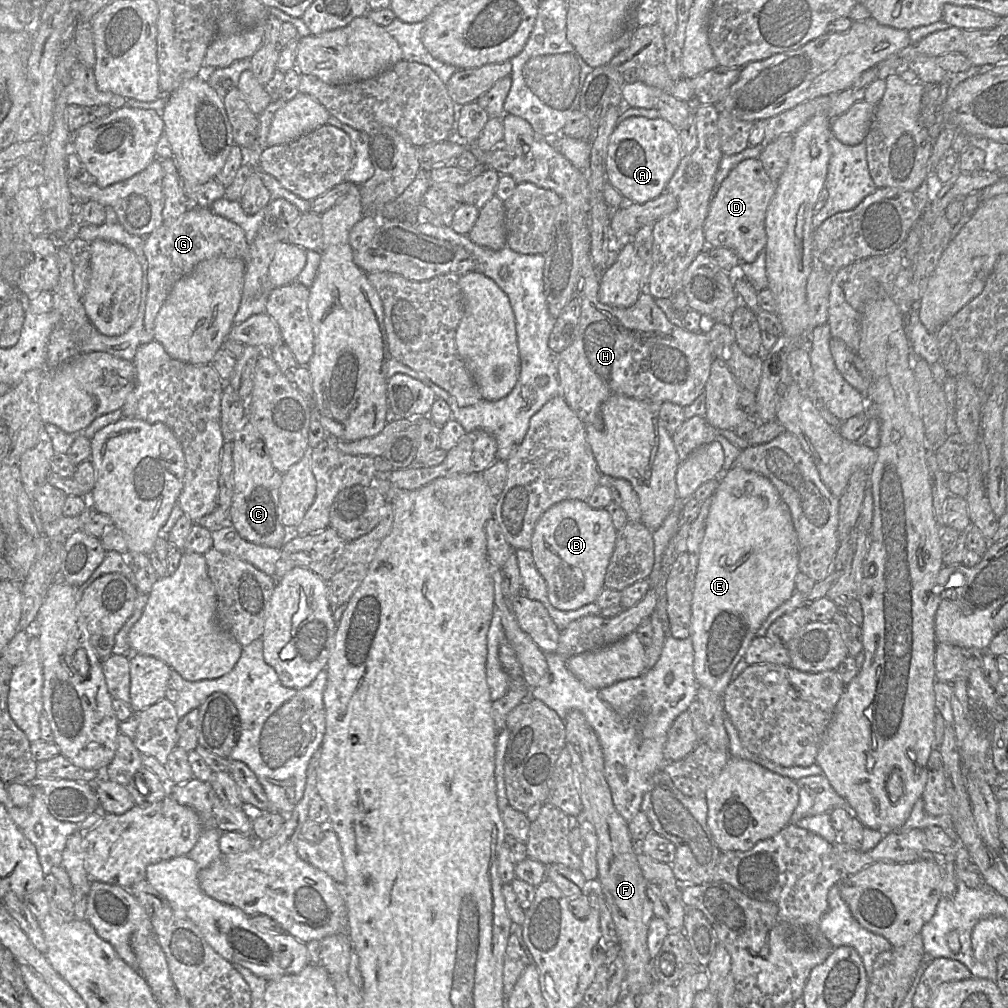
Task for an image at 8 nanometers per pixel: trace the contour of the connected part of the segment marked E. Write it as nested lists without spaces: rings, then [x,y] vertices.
[[[731,467],[719,477],[719,484],[712,495],[712,503],[707,516],[705,534],[700,545],[691,606],[691,638],[694,649],[694,674],[698,685],[722,696],[731,682],[731,676],[735,667],[739,661],[744,658],[751,641],[757,636],[757,631],[763,622],[771,612],[787,601],[796,589],[795,578],[799,572],[799,546],[790,510],[768,478],[757,472],[737,467]]]

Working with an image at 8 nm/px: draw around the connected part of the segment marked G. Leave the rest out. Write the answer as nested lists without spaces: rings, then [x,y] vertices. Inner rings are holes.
[[[190,206],[173,224],[161,225],[144,239],[144,255],[148,262],[148,290],[144,312],[144,328],[153,336],[158,312],[168,298],[173,285],[189,274],[201,261],[226,256],[246,261],[249,244],[244,231],[234,222],[219,216],[209,208]]]

